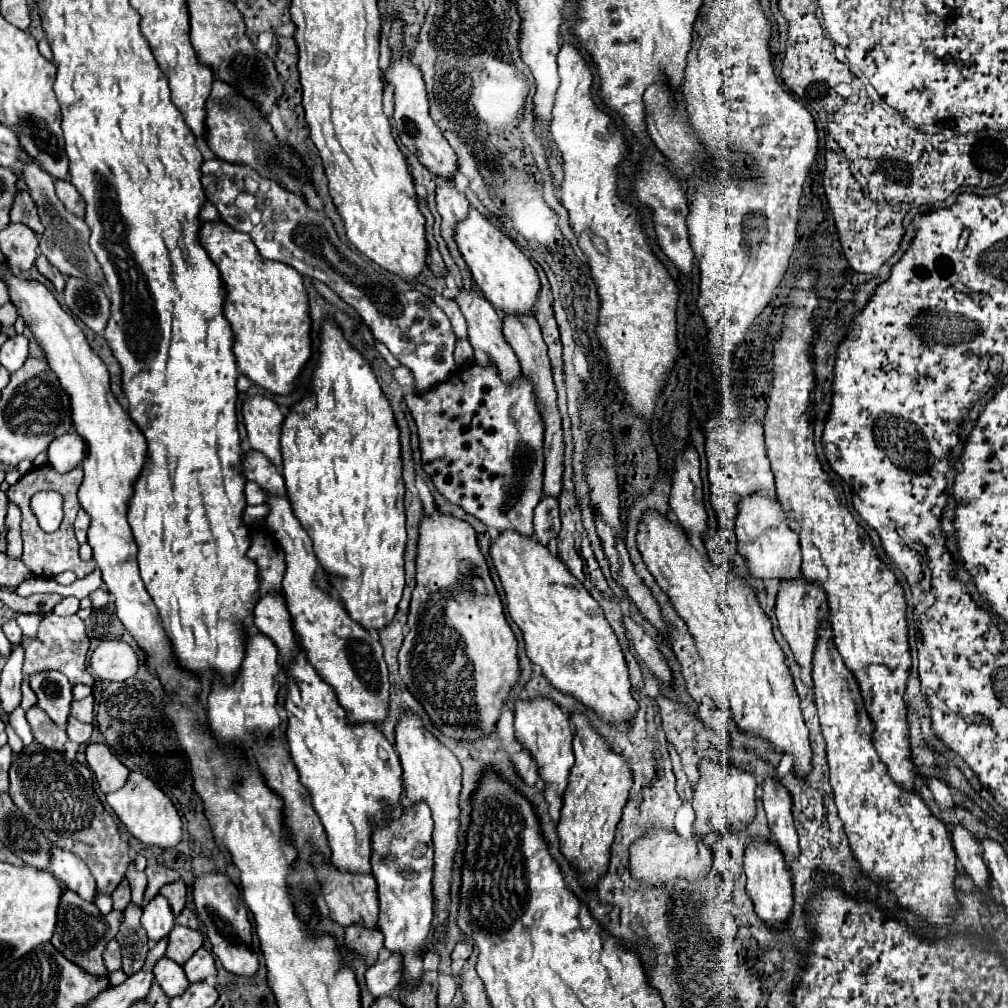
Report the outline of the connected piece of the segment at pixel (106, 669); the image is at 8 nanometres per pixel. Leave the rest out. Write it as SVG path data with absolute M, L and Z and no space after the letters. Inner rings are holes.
M103 641L91 655L91 669L101 679L125 681L137 673L139 659L123 641Z

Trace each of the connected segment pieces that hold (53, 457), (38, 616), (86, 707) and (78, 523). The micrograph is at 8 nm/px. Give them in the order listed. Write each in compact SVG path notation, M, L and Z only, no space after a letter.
M67 433L49 443L47 457L49 465L55 467L55 471L67 473L85 459L85 445L81 445L77 433Z
M27 613L27 615L19 615L17 623L19 623L19 627L23 629L25 635L35 637L35 631L37 631L41 619L43 619L43 613Z
M87 695L83 699L73 699L71 703L71 717L91 723L93 721L93 695Z
M81 509L77 513L77 519L75 519L75 537L77 539L85 539L87 537L87 527L89 527L89 517L87 513Z

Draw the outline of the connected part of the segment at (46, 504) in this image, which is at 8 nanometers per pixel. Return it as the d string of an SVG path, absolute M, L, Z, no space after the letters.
M55 491L37 493L32 497L31 508L43 531L53 533L61 525L61 519L63 519L61 505L63 505L63 499Z

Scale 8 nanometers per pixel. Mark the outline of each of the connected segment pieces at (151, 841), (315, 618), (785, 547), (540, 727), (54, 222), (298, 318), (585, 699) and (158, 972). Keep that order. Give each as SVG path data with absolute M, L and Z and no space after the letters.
M131 773L127 783L115 791L107 795L107 803L109 807L115 811L115 815L119 817L119 821L127 827L127 831L139 839L145 845L157 845L157 847L175 847L181 841L181 817L175 809L175 805L171 803L171 799L143 773Z
M269 495L267 505L271 507L271 513L267 515L269 531L285 551L287 571L283 577L283 595L301 651L307 655L307 661L315 667L317 675L335 691L339 705L347 711L349 723L375 723L375 727L381 727L389 711L389 677L379 635L365 631L355 623L339 599L335 599L329 589L315 583L317 557L313 543L291 513L287 497Z
M751 495L739 503L739 515L735 525L737 551L747 561L747 571L755 579L797 581L801 575L801 549L799 539L791 533L779 501L767 499L767 495Z
M535 699L535 701L519 701L515 707L515 739L523 745L525 751L531 753L537 763L537 773L545 785L555 783L557 795L563 797L567 789L569 769L573 767L573 749L571 749L571 723L569 717L551 701Z
M23 163L21 175L25 179L25 185L29 189L31 199L37 205L39 211L39 219L45 227L43 235L39 237L39 251L63 273L63 275L75 275L75 277L87 277L91 281L97 283L105 283L103 277L97 275L99 263L93 255L93 251L89 249L89 227L83 219L71 215L63 203L57 199L55 195L55 187L53 187L53 177L49 173L45 173L39 165L35 163Z
M223 221L203 223L199 239L219 267L229 293L225 317L235 333L233 353L239 371L273 395L291 395L311 359L311 317L303 275L285 263L263 259L247 233L235 231Z
M505 531L493 541L491 557L507 595L507 611L523 631L531 663L541 667L541 673L557 691L571 695L597 713L601 721L627 733L639 705L629 693L627 663L617 637L597 601L567 571L561 559L551 555L547 547L539 547L535 539Z
M163 957L159 959L159 963L155 965L155 981L159 983L159 987L165 991L165 995L171 999L171 997L177 997L177 995L183 995L185 989L189 987L189 981L183 973L183 967L177 965L175 961Z

